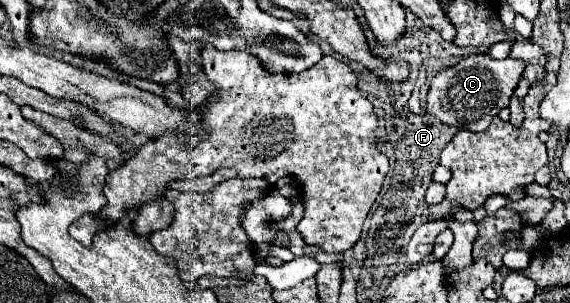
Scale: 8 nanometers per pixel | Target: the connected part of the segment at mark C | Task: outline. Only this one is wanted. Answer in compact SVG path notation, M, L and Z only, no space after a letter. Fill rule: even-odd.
M470 55L462 59L456 67L440 71L428 91L428 111L438 117L442 123L468 129L468 131L486 131L490 121L510 103L514 89L526 69L522 59L492 59L488 55Z

